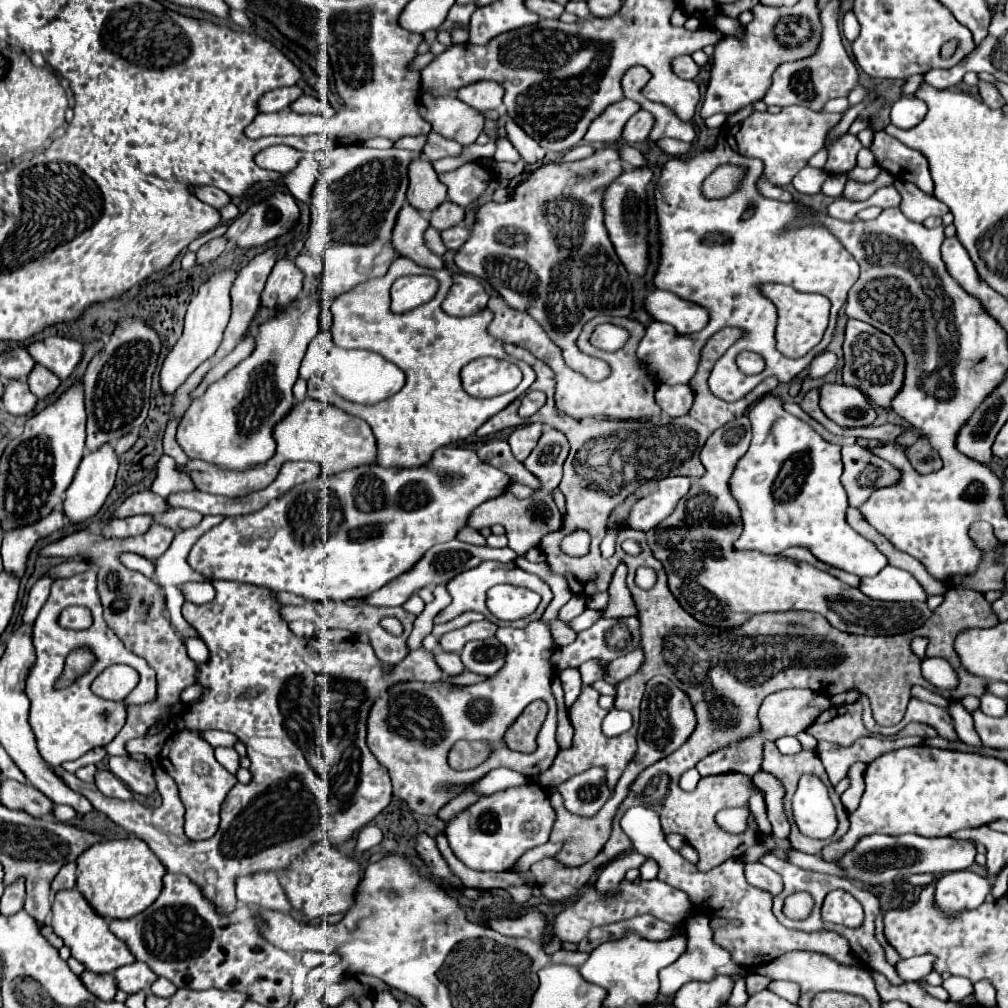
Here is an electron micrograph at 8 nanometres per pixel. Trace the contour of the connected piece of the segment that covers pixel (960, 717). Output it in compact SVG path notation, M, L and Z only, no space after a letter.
M950 701L948 713L950 713L952 721L954 721L954 729L958 733L958 739L962 739L966 745L974 745L974 747L982 745L980 737L974 731L972 717L970 717L970 713L964 709L964 705L960 701Z

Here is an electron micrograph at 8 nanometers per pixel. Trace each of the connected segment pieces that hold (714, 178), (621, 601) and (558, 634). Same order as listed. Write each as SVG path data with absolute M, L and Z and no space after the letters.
M720 165L702 184L702 193L708 199L724 198L732 194L746 177L746 169L738 165Z
M620 563L616 573L614 573L614 579L610 583L610 589L608 589L610 601L600 611L602 619L622 619L622 617L634 617L636 615L632 595L630 595L628 587L626 587L626 573L628 573L626 565Z
M558 621L558 623L552 625L552 633L554 633L556 645L560 645L560 647L568 645L568 643L572 643L576 639L576 631L572 631L567 623L562 623L562 621Z

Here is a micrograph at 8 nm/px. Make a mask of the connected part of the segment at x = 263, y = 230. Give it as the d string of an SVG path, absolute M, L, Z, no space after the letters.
M276 191L268 201L254 203L240 217L236 217L226 239L234 239L238 247L258 247L284 235L300 217L296 201L282 191Z

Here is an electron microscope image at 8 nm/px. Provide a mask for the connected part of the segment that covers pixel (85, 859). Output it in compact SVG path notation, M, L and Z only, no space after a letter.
M110 839L92 845L78 857L78 879L76 887L90 903L90 907L108 919L128 919L148 909L162 889L162 877L166 867L140 839Z

